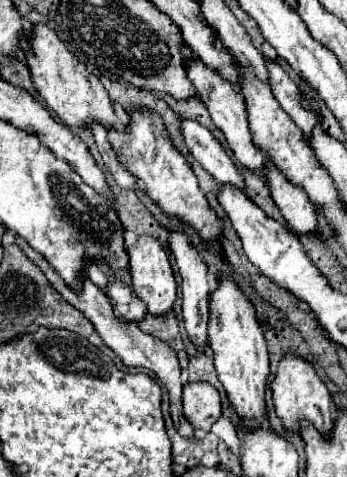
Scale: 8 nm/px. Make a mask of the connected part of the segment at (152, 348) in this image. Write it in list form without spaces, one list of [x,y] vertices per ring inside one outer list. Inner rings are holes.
[[[16,238],[16,242],[20,244],[20,248],[24,248],[26,256],[30,256],[30,260],[40,266],[40,270],[46,274],[46,278],[50,280],[50,284],[62,294],[62,298],[66,302],[70,302],[74,308],[78,308],[96,328],[98,336],[104,340],[104,344],[126,364],[126,366],[142,366],[142,368],[148,368],[152,370],[160,382],[166,386],[168,390],[168,396],[170,396],[170,414],[172,414],[172,420],[174,420],[174,426],[176,430],[182,434],[182,436],[192,436],[194,434],[194,428],[190,426],[190,422],[184,418],[182,414],[182,380],[180,380],[180,364],[178,364],[178,358],[176,354],[172,352],[172,348],[168,344],[164,344],[162,340],[156,340],[154,336],[150,334],[144,334],[134,322],[122,322],[114,316],[114,310],[112,310],[112,304],[110,304],[110,298],[106,296],[106,292],[102,292],[96,284],[92,284],[88,278],[84,280],[84,290],[78,294],[78,292],[72,292],[64,280],[50,268],[50,264],[34,250],[30,250],[30,246],[26,246],[26,242],[22,238]]]

